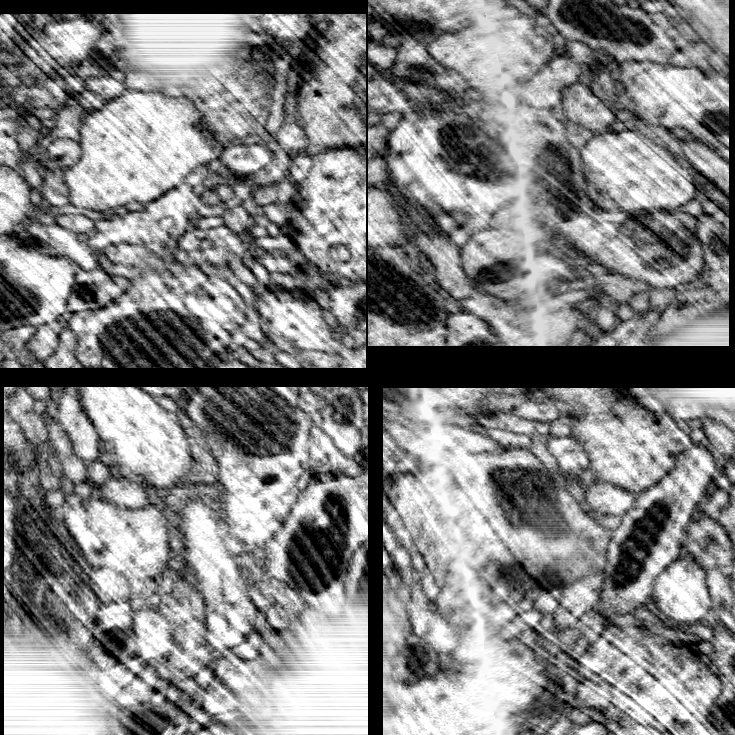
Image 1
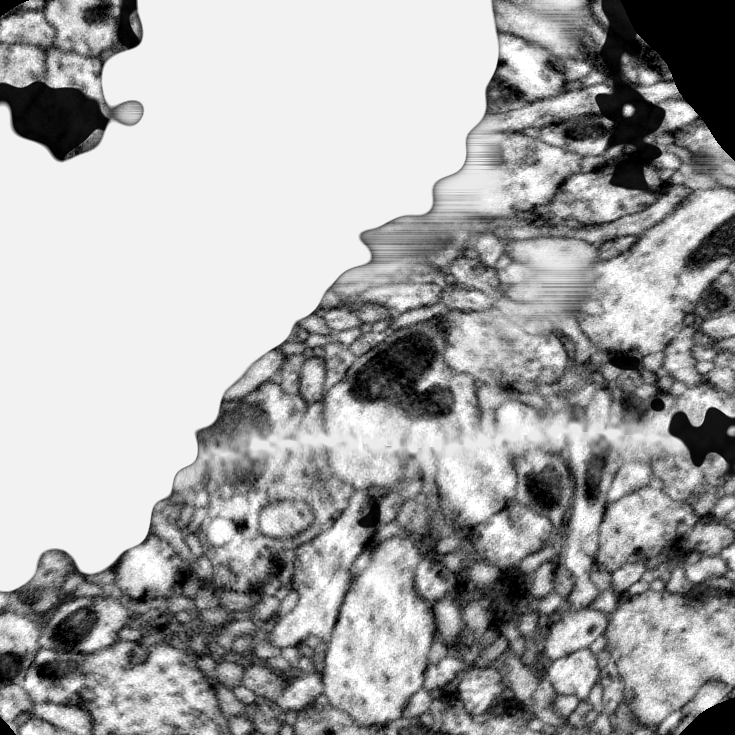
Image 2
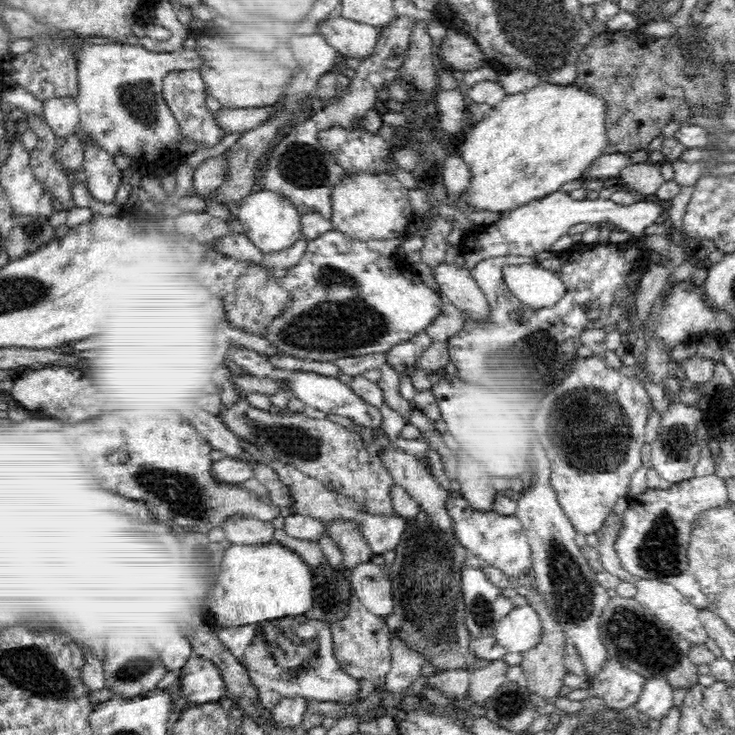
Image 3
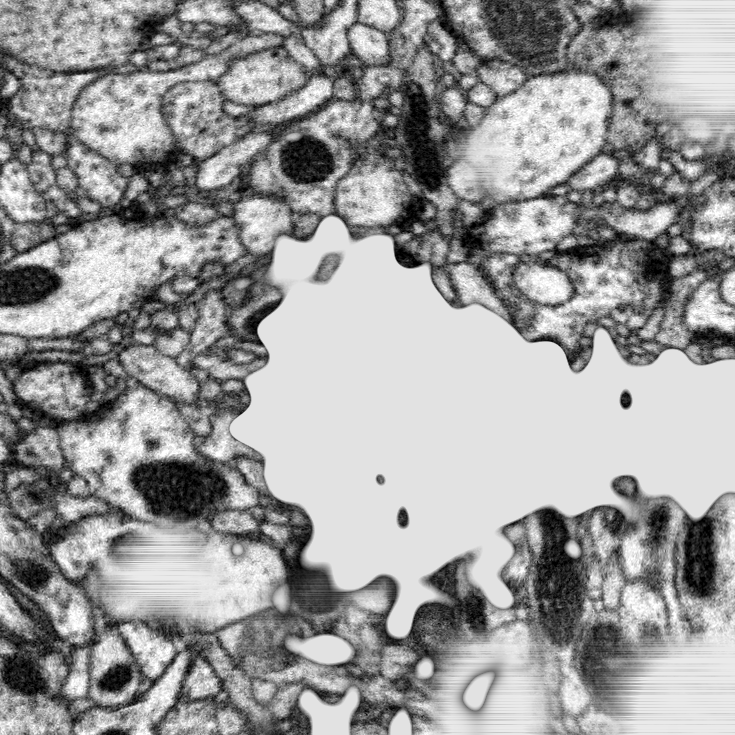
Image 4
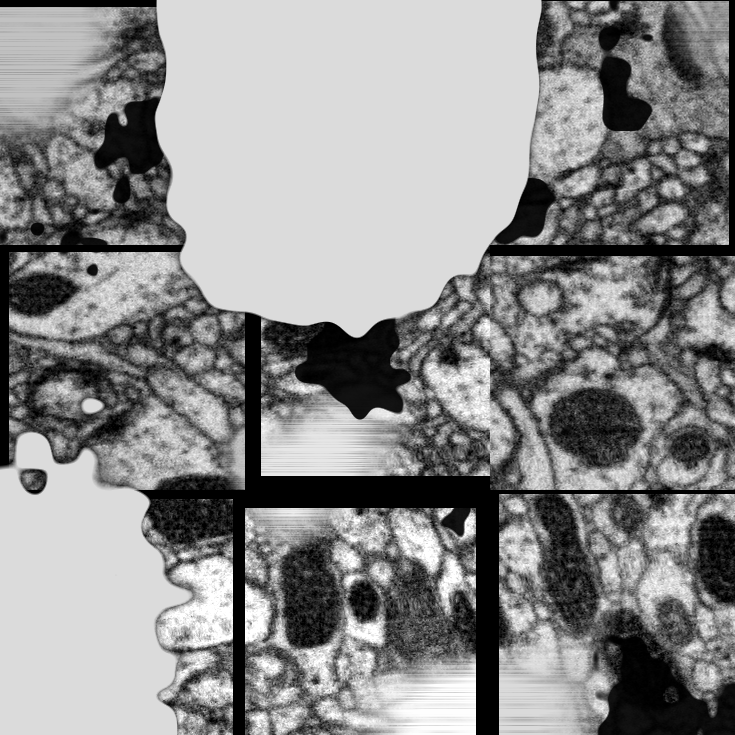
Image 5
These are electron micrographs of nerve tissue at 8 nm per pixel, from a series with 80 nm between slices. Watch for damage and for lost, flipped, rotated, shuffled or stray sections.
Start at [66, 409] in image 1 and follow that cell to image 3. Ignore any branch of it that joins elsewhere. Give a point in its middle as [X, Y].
[476, 488]

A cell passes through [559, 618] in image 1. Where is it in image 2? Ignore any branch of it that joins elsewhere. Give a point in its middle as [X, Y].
[597, 417]

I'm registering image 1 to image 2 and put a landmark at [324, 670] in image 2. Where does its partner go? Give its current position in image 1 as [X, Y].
[205, 165]

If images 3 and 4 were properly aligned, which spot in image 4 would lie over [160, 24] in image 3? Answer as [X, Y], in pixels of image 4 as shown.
[164, 44]

